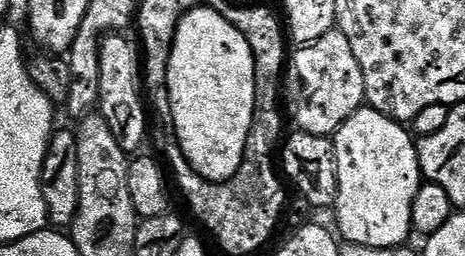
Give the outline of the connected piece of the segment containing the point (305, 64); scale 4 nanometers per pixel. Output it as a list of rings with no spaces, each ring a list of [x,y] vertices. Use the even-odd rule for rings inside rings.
[[[340,29],[329,30],[324,36],[320,36],[320,40],[315,42],[308,42],[297,47],[298,51],[293,51],[292,54],[292,70],[298,73],[298,82],[302,85],[302,99],[298,102],[298,111],[295,112],[294,118],[298,121],[296,124],[298,130],[303,130],[309,134],[321,134],[323,136],[333,136],[334,133],[339,130],[344,124],[344,120],[348,120],[348,116],[352,116],[358,110],[363,109],[366,102],[366,93],[364,92],[364,72],[360,72],[360,64],[356,64],[356,56],[352,56],[352,44],[348,44],[348,36],[344,36],[344,32]]]

